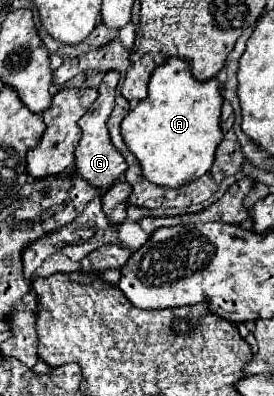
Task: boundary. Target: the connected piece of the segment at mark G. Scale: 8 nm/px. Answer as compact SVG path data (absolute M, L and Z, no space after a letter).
M111 71L105 73L101 85L99 85L99 97L97 101L91 105L91 109L85 113L83 119L79 119L79 127L81 127L81 141L75 149L75 167L77 167L77 175L83 177L89 185L93 185L95 189L109 189L115 181L119 181L119 177L125 173L127 163L121 157L121 153L111 145L109 139L109 131L107 131L107 119L113 111L113 103L115 103L115 87L119 83L119 71Z

